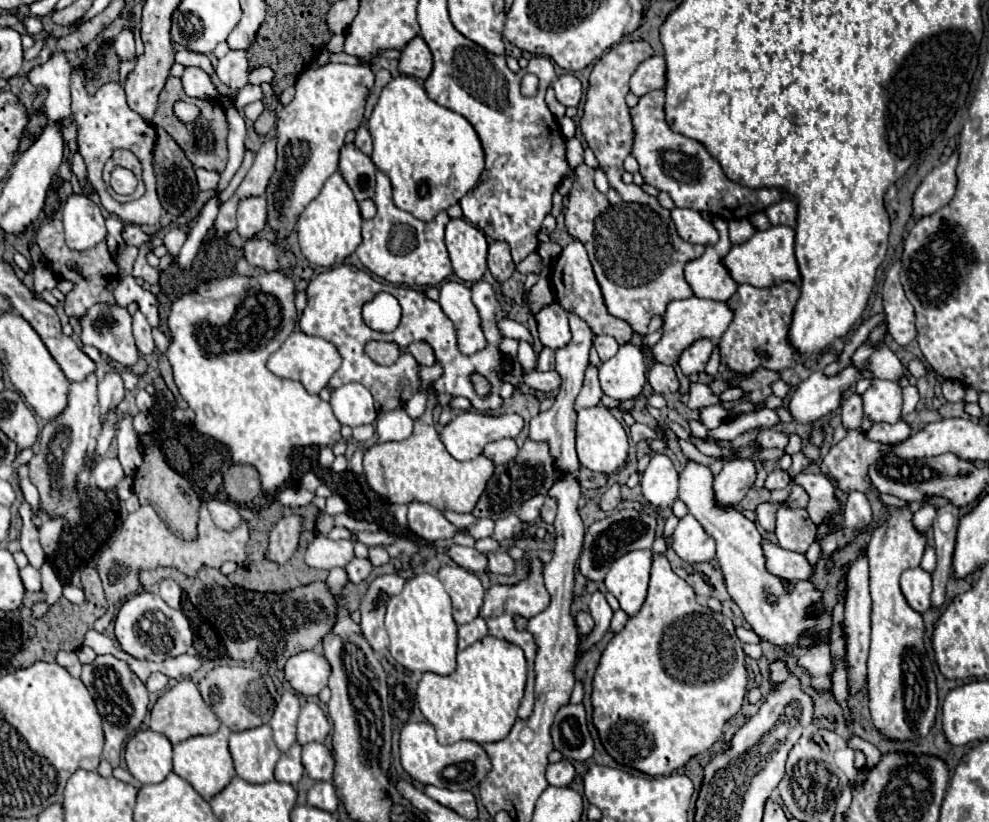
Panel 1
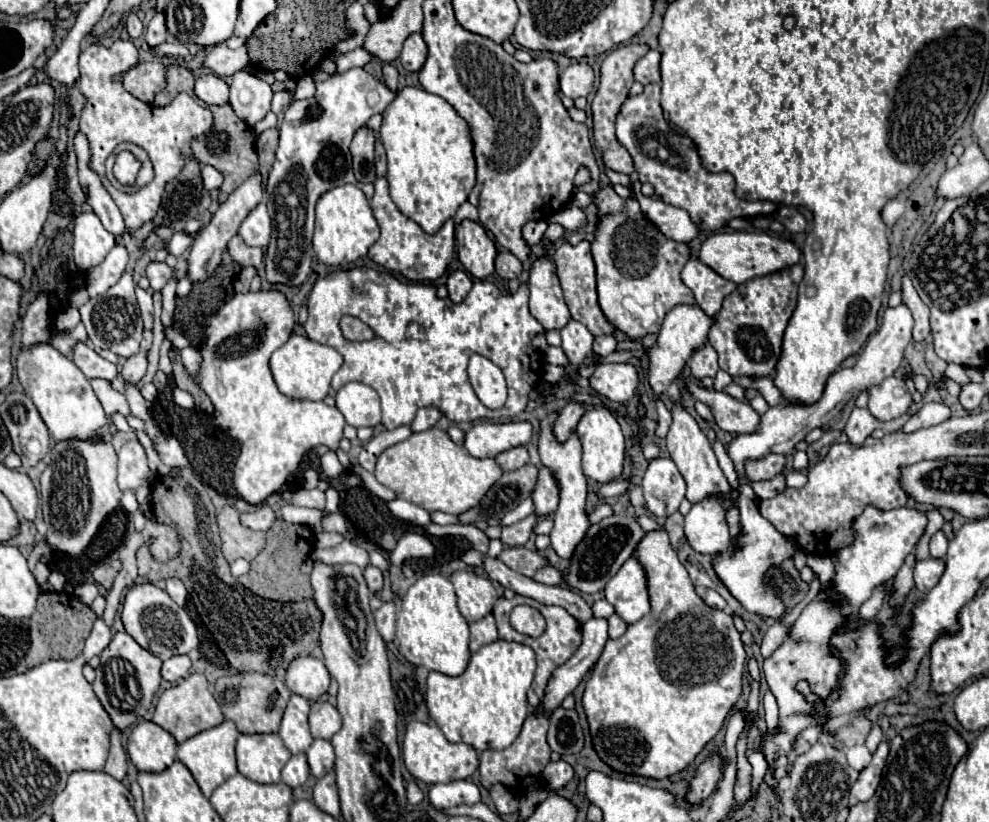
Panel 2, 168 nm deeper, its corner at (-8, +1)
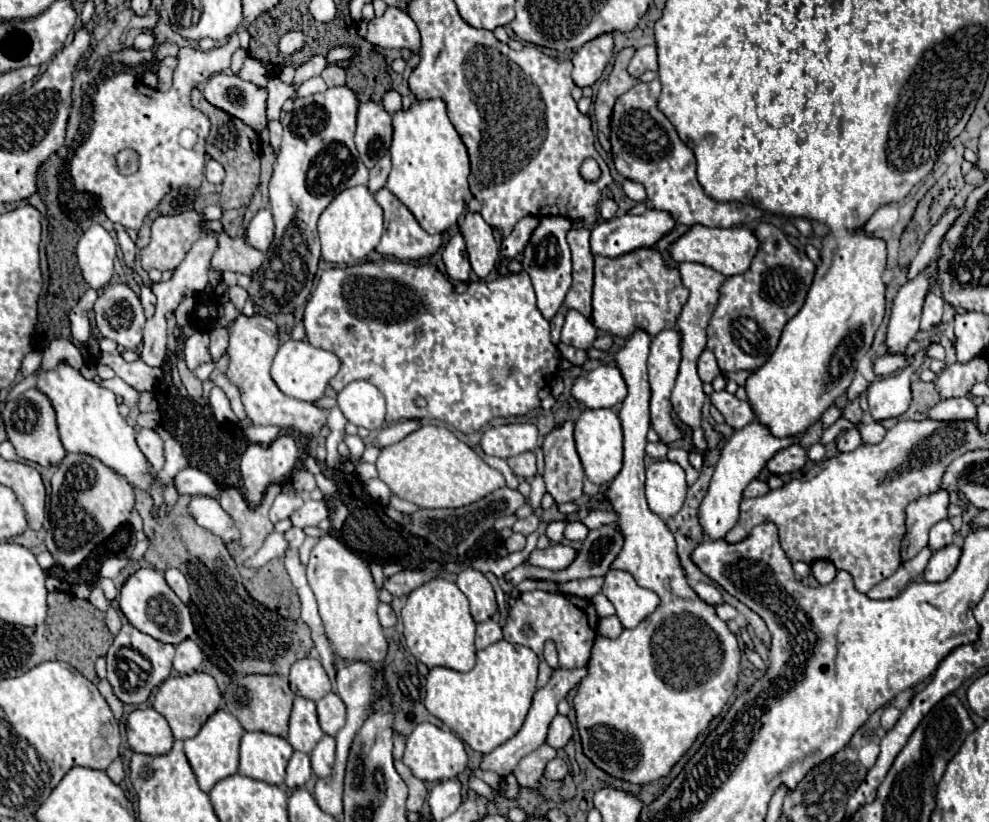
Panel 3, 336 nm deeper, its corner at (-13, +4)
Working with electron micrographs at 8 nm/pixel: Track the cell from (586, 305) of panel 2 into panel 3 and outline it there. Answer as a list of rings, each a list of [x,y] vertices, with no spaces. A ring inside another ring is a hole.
[[[570,228],[568,244],[572,250],[572,286],[562,302],[562,308],[550,320],[551,340],[554,344],[560,342],[564,316],[570,308],[582,312],[590,318],[592,312],[592,284],[594,284],[594,256],[590,252],[590,230],[588,228]]]

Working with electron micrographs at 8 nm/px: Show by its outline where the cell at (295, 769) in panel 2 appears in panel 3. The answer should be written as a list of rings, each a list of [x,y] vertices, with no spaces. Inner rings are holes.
[[[294,752],[288,768],[286,768],[286,786],[288,788],[300,788],[306,784],[306,780],[312,776],[310,756],[304,752]]]

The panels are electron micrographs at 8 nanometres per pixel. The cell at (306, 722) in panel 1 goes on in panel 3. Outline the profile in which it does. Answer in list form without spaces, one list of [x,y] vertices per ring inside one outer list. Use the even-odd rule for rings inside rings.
[[[330,692],[316,702],[316,708],[318,708],[318,720],[320,720],[322,730],[328,736],[334,736],[346,722],[346,706],[342,698]]]

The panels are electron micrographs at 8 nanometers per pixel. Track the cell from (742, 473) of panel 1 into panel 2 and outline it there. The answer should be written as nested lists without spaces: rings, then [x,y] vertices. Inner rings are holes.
[[[767,455],[763,459],[747,461],[745,463],[745,475],[751,483],[765,481],[765,479],[771,479],[777,473],[781,473],[783,467],[785,467],[785,457],[783,455]]]

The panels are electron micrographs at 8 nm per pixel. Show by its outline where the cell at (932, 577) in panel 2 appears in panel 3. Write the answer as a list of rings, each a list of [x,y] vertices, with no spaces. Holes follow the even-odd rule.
[[[948,544],[942,550],[934,552],[926,570],[924,570],[924,580],[928,580],[928,582],[946,580],[956,570],[960,554],[962,554],[962,548],[956,544]]]

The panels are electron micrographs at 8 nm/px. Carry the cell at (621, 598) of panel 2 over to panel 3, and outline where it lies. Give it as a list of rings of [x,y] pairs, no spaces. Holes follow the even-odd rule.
[[[610,570],[604,576],[602,594],[614,604],[624,628],[636,628],[638,622],[650,616],[660,604],[656,592],[638,586],[628,572],[620,570]]]

